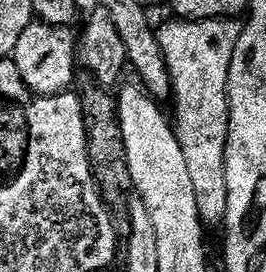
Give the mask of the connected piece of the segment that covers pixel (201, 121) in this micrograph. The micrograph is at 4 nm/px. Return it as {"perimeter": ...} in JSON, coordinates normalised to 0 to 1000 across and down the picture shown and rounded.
{"perimeter":[[[662,70],[635,92],[598,96],[602,184],[624,217],[624,246],[639,261],[647,294],[647,357],[662,371],[662,445],[654,478],[677,518],[684,555],[699,570],[699,614],[722,621],[722,669],[737,706],[737,743],[752,805],[771,831],[838,831],[850,790],[857,706],[850,702],[850,629],[842,625],[842,574],[857,522],[857,279],[865,232],[880,217],[887,162],[902,151],[910,118],[906,81],[827,77],[831,70]]]}

